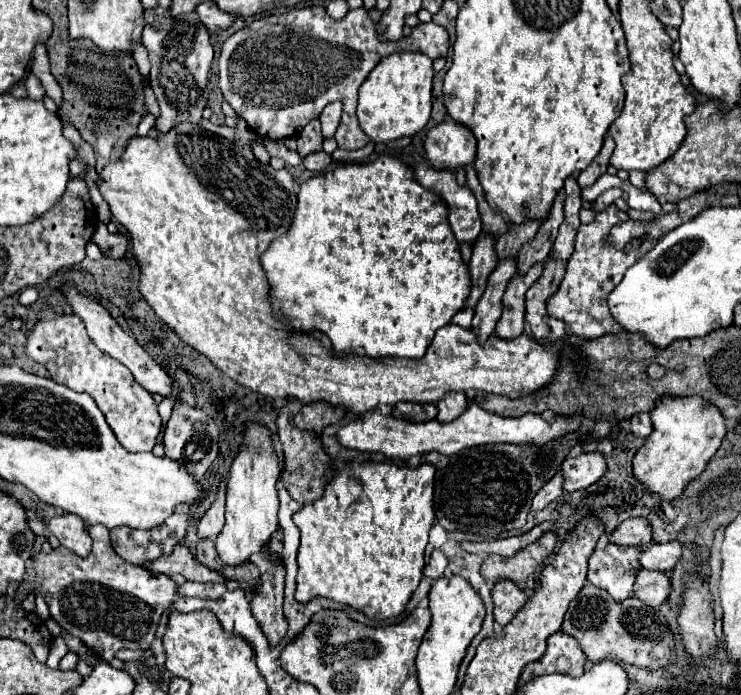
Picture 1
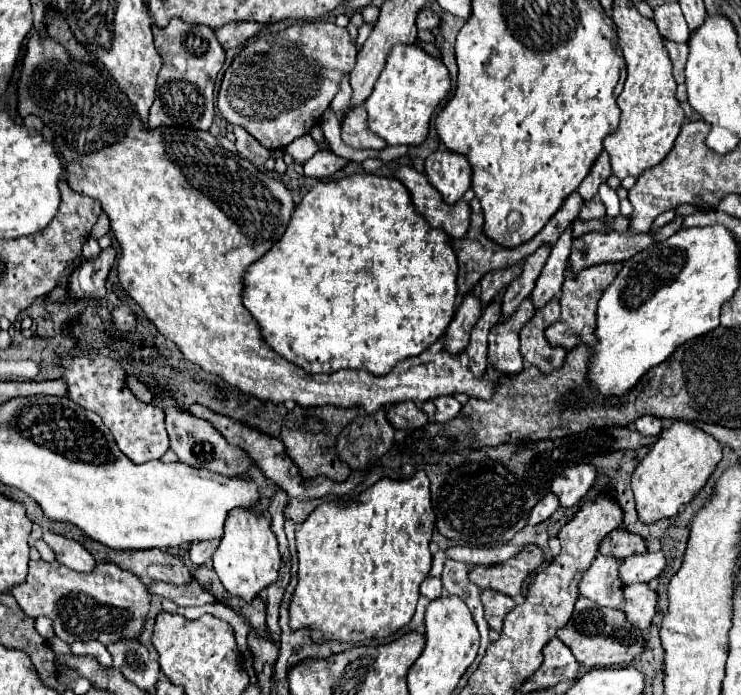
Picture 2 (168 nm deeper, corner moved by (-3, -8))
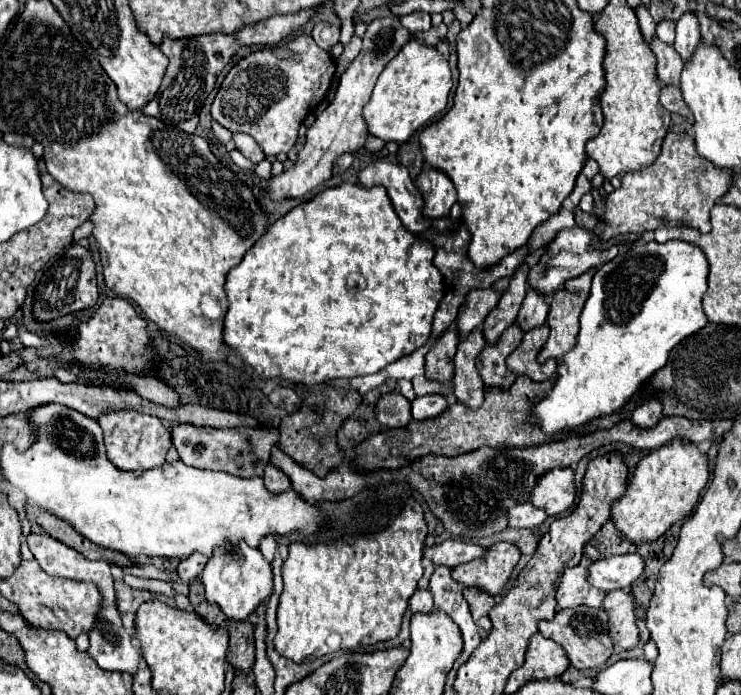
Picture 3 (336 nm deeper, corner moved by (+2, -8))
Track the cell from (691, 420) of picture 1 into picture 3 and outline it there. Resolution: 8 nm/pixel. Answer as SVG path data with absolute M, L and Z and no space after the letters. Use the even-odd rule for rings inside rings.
M668 443L666 447L660 447L652 451L650 455L642 457L638 463L626 493L612 503L612 521L618 527L618 531L630 541L630 543L652 543L660 535L664 535L676 521L688 517L698 503L700 491L706 487L710 477L708 471L708 457L694 445L694 443Z

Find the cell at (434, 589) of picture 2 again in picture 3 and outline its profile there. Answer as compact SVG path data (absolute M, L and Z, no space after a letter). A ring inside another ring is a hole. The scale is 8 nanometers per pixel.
M418 589L418 591L410 597L410 611L412 611L412 613L430 613L432 609L434 609L434 603L432 603L428 591Z

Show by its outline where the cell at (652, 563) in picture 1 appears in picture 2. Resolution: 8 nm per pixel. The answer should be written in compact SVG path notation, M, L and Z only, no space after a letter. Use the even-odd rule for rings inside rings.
M663 551L657 553L643 553L643 555L631 555L623 559L621 563L621 579L625 585L631 583L649 583L657 579L667 567L667 559Z

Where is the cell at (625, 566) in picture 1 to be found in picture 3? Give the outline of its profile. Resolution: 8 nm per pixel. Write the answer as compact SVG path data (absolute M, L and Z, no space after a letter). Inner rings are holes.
M586 565L566 569L556 589L558 609L580 605L602 607L604 597L606 597L604 591L596 591L596 587L590 587L590 583L586 583Z

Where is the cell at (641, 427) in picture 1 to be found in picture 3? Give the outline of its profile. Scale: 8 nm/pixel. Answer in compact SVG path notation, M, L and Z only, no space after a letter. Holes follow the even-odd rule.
M646 399L632 411L632 423L636 427L654 427L662 417L660 399Z

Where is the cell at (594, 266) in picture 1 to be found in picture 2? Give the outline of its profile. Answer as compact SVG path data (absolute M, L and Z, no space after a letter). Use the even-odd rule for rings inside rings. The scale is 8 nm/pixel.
M603 263L603 265L587 267L587 269L579 271L579 275L573 273L571 267L567 269L563 293L559 299L561 301L561 317L545 331L545 337L551 345L561 345L565 349L573 349L577 345L589 345L589 347L597 345L597 335L595 335L597 303L599 303L603 291L615 281L615 277L623 269L623 265L625 263Z

